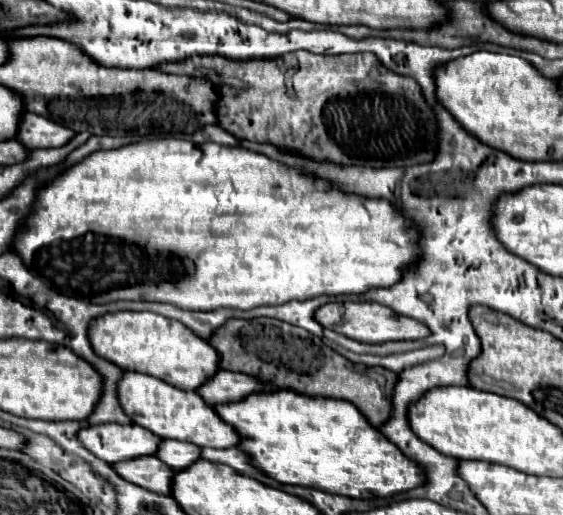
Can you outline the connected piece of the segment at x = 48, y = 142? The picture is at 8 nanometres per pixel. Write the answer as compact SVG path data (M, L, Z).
M24 114L18 140L28 148L50 148L50 146L64 146L74 138L76 132L62 124L54 124L38 114Z

